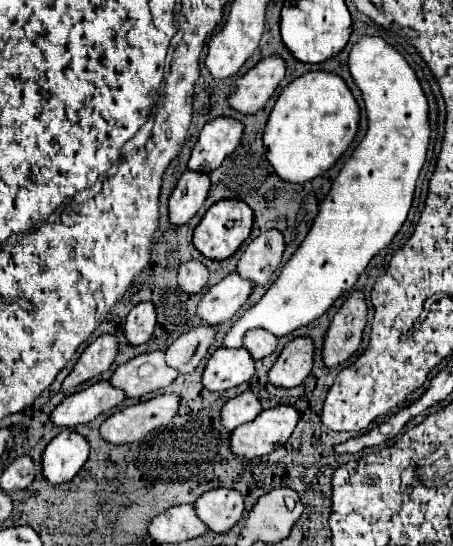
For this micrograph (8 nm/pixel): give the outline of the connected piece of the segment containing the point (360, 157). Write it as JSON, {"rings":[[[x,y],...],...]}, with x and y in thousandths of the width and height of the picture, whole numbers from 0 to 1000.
{"rings":[[[799,66],[773,92],[768,121],[781,150],[799,165],[799,179],[812,209],[812,242],[742,326],[742,341],[751,348],[724,352],[715,374],[706,377],[702,396],[689,407],[680,432],[671,436],[662,454],[649,462],[649,469],[627,484],[618,505],[587,531],[574,553],[547,564],[539,579],[499,612],[490,626],[490,634],[499,637],[530,637],[539,612],[561,601],[583,601],[605,615],[623,619],[645,604],[667,601],[693,590],[698,582],[706,582],[742,553],[746,542],[777,531],[790,505],[808,495],[812,480],[865,443],[865,436],[879,429],[879,421],[887,418],[901,396],[914,348],[918,348],[918,330],[940,293],[940,275],[949,260],[945,183],[936,176],[936,165],[927,158],[918,132],[896,114],[896,106],[870,84],[861,84],[834,66]]]}

